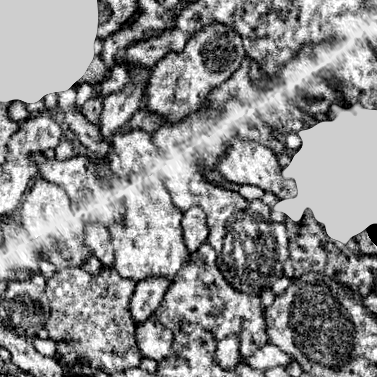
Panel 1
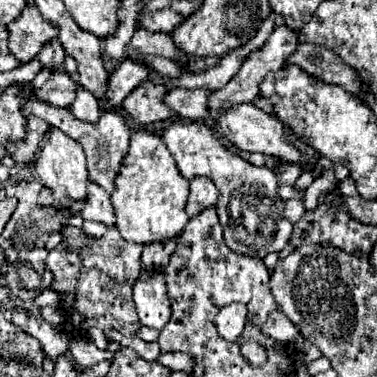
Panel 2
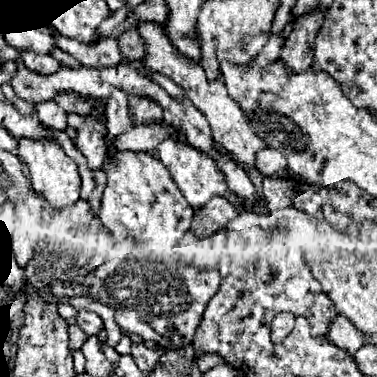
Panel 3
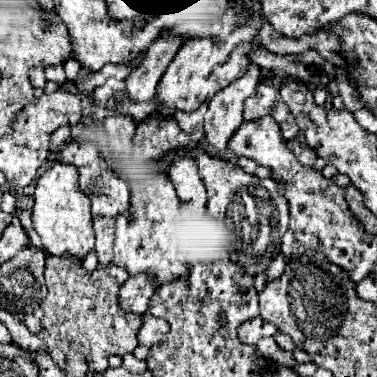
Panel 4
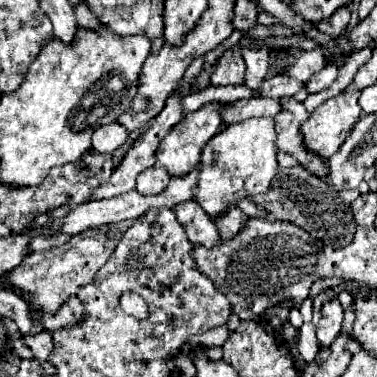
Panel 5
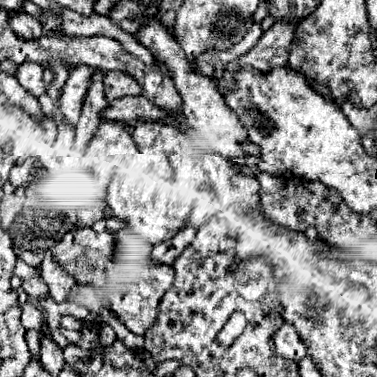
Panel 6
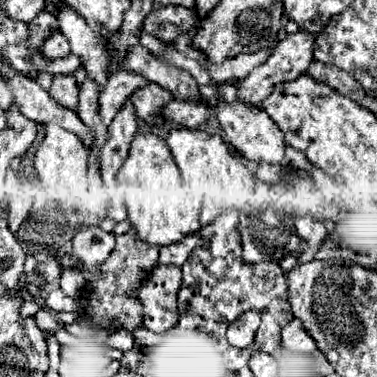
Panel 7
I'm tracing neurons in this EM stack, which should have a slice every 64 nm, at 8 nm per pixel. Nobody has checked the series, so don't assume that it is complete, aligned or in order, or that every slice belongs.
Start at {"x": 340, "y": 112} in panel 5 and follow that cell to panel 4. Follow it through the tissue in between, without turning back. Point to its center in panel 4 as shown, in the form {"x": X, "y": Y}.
{"x": 62, "y": 215}

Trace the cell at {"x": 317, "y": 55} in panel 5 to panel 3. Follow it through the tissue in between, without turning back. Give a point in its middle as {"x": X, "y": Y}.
{"x": 69, "y": 103}

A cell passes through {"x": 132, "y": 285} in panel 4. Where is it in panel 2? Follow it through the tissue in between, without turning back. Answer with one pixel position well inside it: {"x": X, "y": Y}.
{"x": 154, "y": 256}

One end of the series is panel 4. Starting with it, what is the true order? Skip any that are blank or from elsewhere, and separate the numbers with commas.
4, 1, 2, 7, 6, 3, 5

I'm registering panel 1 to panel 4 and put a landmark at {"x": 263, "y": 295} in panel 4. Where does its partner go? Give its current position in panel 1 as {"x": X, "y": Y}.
{"x": 266, "y": 325}

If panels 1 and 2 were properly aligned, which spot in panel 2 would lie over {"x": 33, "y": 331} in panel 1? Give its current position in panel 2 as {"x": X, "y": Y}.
{"x": 34, "y": 297}

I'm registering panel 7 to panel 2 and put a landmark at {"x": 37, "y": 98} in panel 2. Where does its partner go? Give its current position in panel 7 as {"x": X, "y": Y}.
{"x": 43, "y": 100}

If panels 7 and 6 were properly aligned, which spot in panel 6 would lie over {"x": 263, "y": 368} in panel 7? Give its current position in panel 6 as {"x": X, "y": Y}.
{"x": 245, "y": 376}

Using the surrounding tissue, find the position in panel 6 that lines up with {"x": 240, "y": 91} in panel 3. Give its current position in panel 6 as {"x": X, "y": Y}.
{"x": 219, "y": 72}

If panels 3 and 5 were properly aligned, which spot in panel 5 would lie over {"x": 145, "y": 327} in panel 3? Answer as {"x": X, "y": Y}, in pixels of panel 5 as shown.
{"x": 276, "y": 303}

